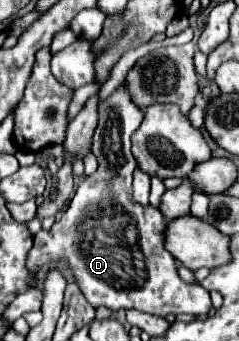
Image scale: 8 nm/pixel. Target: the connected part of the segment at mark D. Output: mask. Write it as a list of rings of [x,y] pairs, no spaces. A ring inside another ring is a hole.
[[[120,86],[106,102],[100,102],[98,106],[98,126],[94,130],[94,144],[92,152],[96,154],[100,166],[98,170],[86,178],[86,182],[80,182],[68,210],[58,218],[58,222],[46,232],[40,230],[34,236],[34,246],[28,252],[26,268],[36,272],[42,266],[48,266],[52,262],[64,264],[66,260],[72,260],[72,276],[78,278],[78,284],[86,296],[86,300],[92,306],[108,306],[110,310],[120,308],[136,308],[148,314],[156,316],[168,316],[168,314],[208,314],[212,308],[210,294],[200,284],[186,284],[176,270],[176,260],[170,256],[170,252],[164,248],[166,238],[166,216],[154,208],[154,206],[138,206],[132,200],[132,174],[136,170],[136,160],[130,152],[132,148],[132,134],[142,124],[142,110],[134,106],[130,100],[130,94],[124,86]]]

